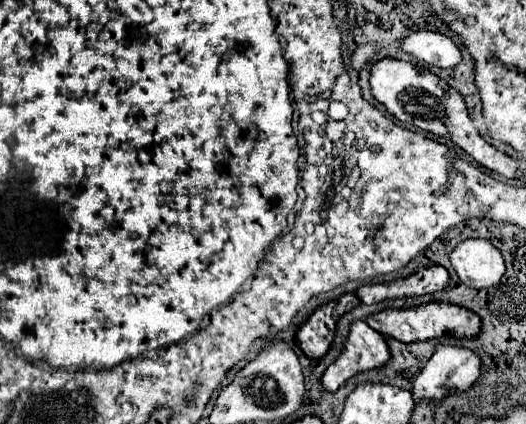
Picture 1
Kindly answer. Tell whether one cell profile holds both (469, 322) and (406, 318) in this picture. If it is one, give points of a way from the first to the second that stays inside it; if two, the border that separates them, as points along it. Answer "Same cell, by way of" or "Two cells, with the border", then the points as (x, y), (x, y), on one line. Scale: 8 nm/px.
Same cell, by way of (437, 315)

